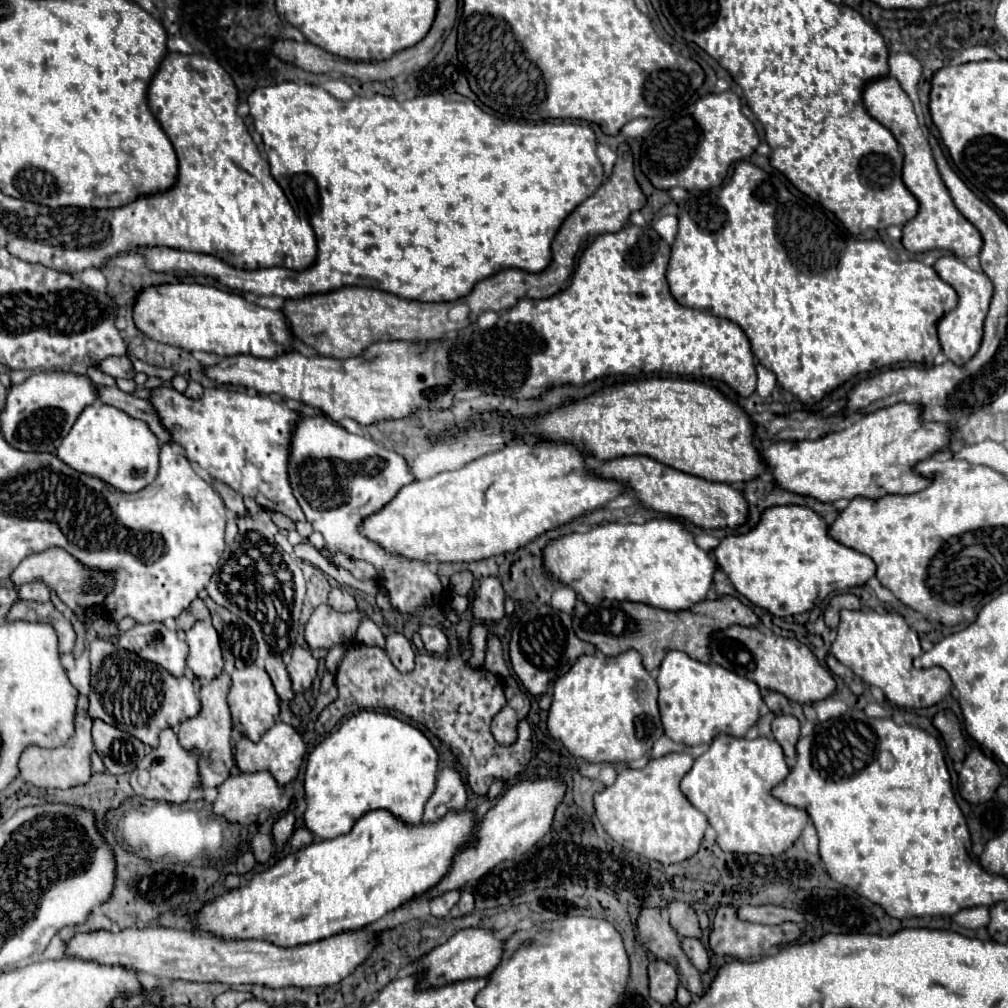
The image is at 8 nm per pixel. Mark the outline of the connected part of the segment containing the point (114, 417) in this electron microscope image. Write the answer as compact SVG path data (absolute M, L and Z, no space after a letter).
M100 401L88 405L80 413L78 421L58 447L58 457L72 469L98 477L124 493L140 491L156 479L158 453L158 439L144 421L132 419L130 415L124 415L124 411Z

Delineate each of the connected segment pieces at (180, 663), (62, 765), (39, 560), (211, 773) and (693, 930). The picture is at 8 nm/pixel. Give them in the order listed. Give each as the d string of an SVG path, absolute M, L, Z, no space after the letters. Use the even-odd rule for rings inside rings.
M138 623L118 637L118 645L164 667L174 677L184 675L188 645L164 623Z
M86 715L76 717L76 733L64 747L56 749L42 749L42 747L28 747L20 757L20 777L36 787L44 789L68 789L74 785L84 785L92 777L92 761L90 755L94 753L94 741L90 735L92 719Z
M52 547L42 553L26 557L12 573L12 583L16 587L20 587L24 583L34 583L34 581L42 581L50 589L54 589L58 593L58 597L76 613L86 611L90 607L100 607L104 603L106 595L110 595L114 591L114 573L112 571L90 569L60 547Z
M222 671L216 679L204 683L200 689L200 701L202 701L200 713L192 719L186 719L178 731L178 739L180 739L182 747L204 751L202 759L200 759L200 777L202 777L204 787L222 785L228 779L230 769L234 765L232 743L230 743L234 723L232 723L232 713L230 713L228 703L226 703L228 691L230 691L230 675L226 671Z
M682 901L670 903L670 905L668 905L668 917L670 917L672 929L674 929L680 937L696 937L696 939L702 937L702 929L698 927L696 911L694 911L690 905L686 905L686 903L682 903Z

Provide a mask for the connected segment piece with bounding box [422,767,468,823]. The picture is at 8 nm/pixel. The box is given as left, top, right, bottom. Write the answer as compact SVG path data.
M446 767L438 775L436 791L432 799L426 803L422 821L432 823L444 817L448 811L462 811L466 807L466 801L468 801L468 793L466 793L462 775L456 769Z

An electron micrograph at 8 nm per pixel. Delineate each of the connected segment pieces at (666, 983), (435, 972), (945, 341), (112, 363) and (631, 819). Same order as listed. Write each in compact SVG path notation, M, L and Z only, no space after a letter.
M662 959L652 961L648 967L650 977L650 995L660 1005L674 1005L676 1001L676 987L678 987L678 975L676 969Z
M462 929L452 939L448 939L444 945L432 949L428 955L420 959L420 965L424 971L424 979L420 987L440 987L444 983L454 983L462 979L472 977L488 977L500 963L504 953L504 941L494 937L494 931L490 929Z
M946 255L946 257L940 257L934 265L936 273L956 289L958 293L958 307L954 311L950 311L948 315L944 315L938 323L938 339L940 339L940 345L942 345L942 351L944 355L956 363L956 365L964 365L968 363L976 351L980 349L980 343L982 343L982 325L984 325L984 317L988 313L988 305L990 305L990 299L992 299L992 283L990 279L980 271L972 271L970 267L966 267L964 261L952 257L952 255Z
M108 357L98 365L98 369L106 375L112 375L114 379L134 379L136 375L128 357Z
M678 751L652 759L642 769L624 769L614 785L594 795L596 817L604 831L624 849L660 863L680 863L692 857L708 827L708 819L682 795L680 781L692 769L694 757Z

